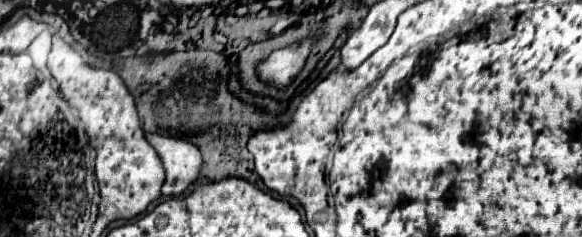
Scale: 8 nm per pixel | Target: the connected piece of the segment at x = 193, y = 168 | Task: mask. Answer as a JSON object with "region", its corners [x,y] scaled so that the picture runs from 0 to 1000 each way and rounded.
{"region":[[[251,561],[258,612],[271,637],[278,662],[278,696],[285,713],[285,764],[278,789],[278,823],[285,831],[306,831],[313,823],[344,738],[347,722],[347,646],[344,629],[306,578],[292,570],[271,570],[271,561]]]}

